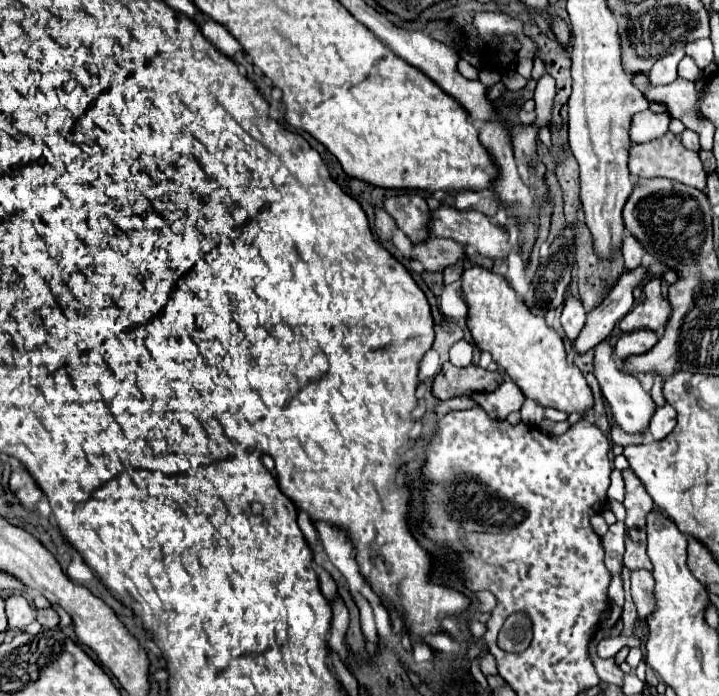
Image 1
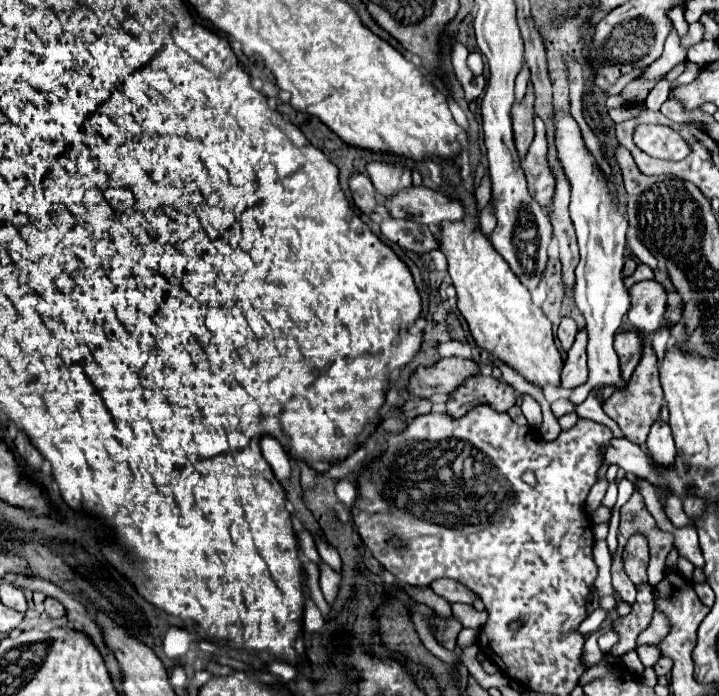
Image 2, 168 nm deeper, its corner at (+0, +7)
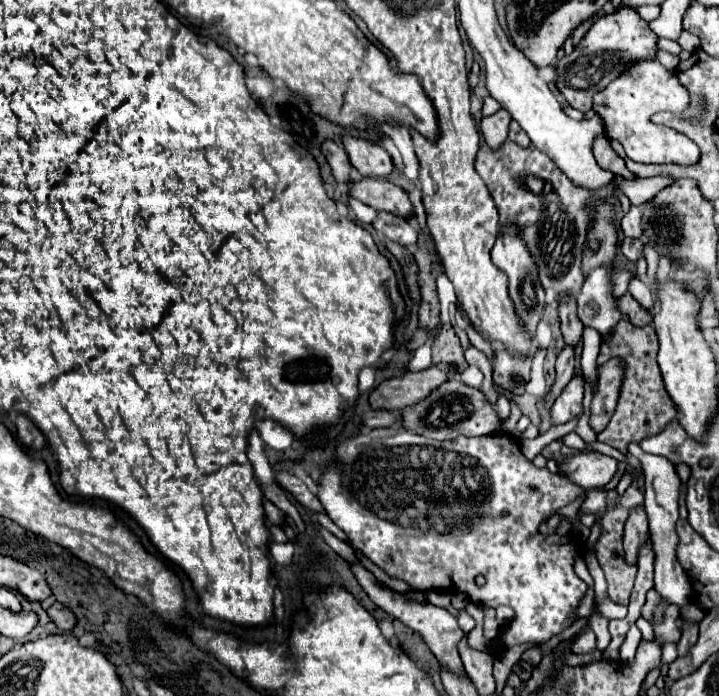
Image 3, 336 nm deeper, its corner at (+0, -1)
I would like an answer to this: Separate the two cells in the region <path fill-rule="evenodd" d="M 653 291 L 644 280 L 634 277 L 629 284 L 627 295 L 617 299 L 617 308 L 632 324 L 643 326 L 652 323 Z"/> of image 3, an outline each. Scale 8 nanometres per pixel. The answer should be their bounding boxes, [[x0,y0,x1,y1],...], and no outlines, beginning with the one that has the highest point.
[[628,277,654,312],[617,293,652,326]]

